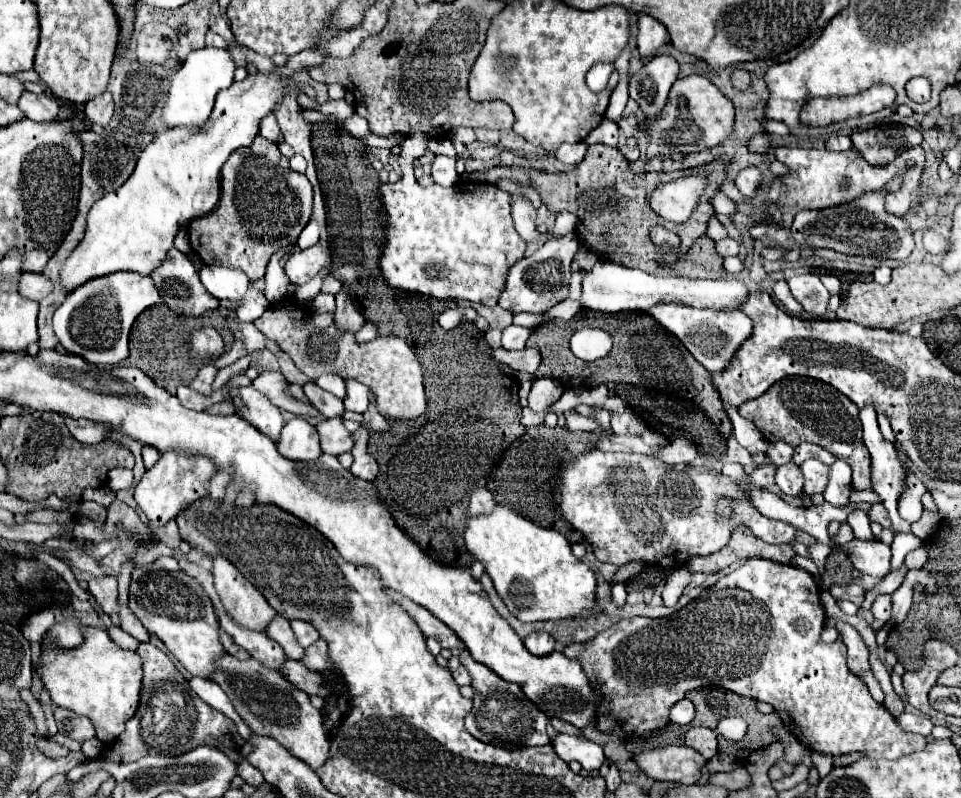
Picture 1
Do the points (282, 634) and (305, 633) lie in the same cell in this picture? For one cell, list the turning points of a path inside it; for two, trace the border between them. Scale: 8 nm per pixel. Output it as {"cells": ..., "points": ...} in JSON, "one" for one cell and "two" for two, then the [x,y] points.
{"cells":"two","points":[[290,621],[291,628],[293,629],[297,642],[305,649]]}

